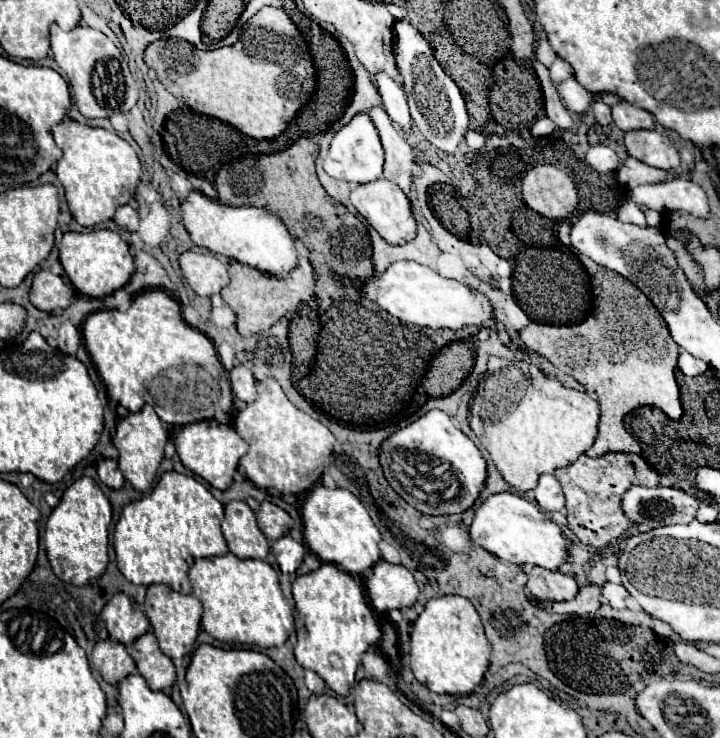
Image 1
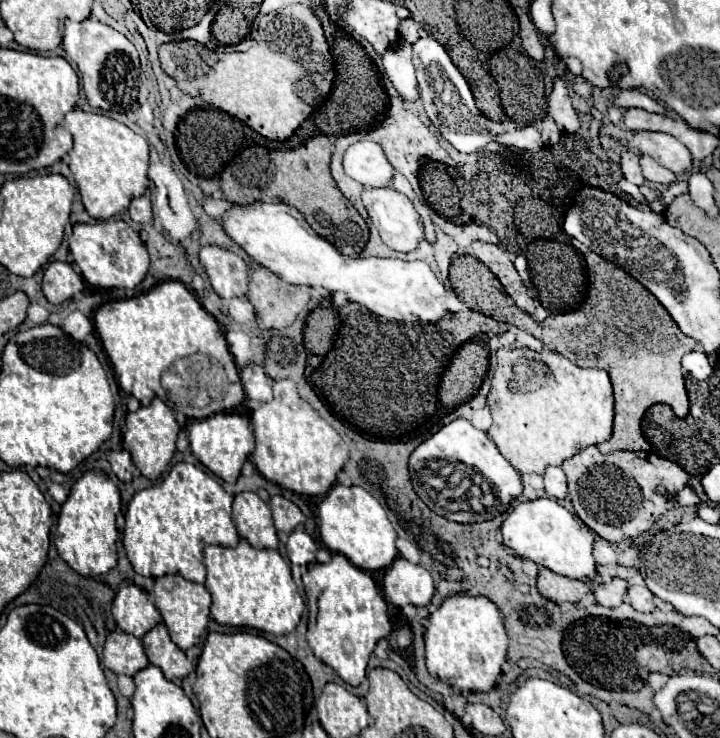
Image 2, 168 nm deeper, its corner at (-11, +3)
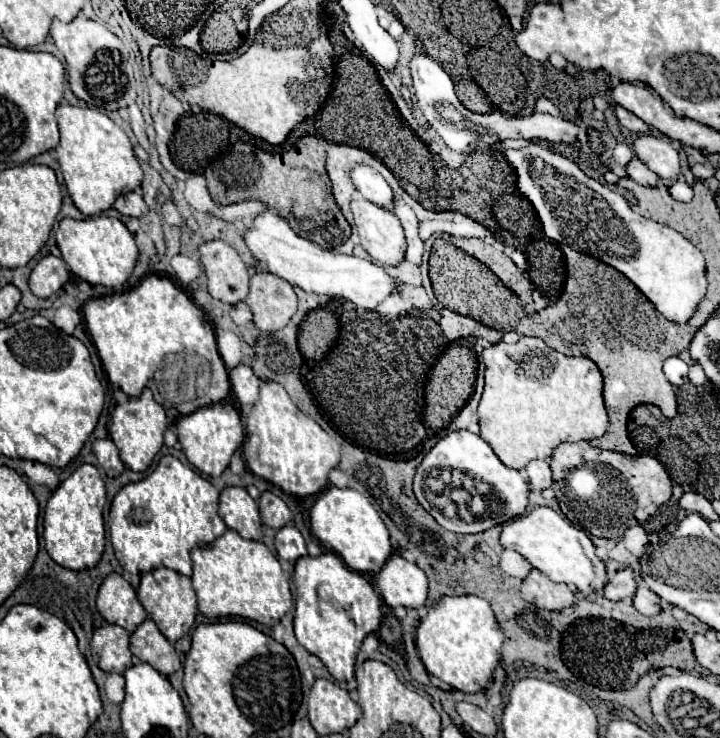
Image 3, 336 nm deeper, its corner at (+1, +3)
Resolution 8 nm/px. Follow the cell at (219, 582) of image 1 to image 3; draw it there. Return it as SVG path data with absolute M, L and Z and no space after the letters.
M228 529L206 547L190 551L194 573L192 587L198 595L198 609L210 617L242 617L274 627L292 609L292 593L278 559L262 541L246 541Z

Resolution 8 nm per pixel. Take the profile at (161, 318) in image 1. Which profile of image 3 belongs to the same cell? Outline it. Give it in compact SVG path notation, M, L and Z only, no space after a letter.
M148 275L142 279L140 287L128 295L90 299L82 313L112 387L122 389L130 397L140 397L142 389L148 385L156 367L168 353L194 351L206 357L212 367L212 387L204 397L196 399L196 405L214 405L228 397L230 381L224 361L216 349L214 327L208 323L204 311L194 305L184 291L176 289L170 279Z

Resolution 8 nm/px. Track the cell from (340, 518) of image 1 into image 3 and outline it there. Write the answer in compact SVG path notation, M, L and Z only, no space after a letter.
M334 485L324 489L310 509L310 529L320 543L332 547L350 569L360 573L378 573L392 555L390 535L384 521L372 503L356 489L338 489Z

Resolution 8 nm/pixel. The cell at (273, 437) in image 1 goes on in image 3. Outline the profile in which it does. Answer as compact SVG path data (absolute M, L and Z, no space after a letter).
M274 381L260 385L260 399L246 417L246 439L242 447L246 465L254 475L298 497L324 491L328 487L328 473L340 461L340 445L314 419L302 413L292 403L286 389Z

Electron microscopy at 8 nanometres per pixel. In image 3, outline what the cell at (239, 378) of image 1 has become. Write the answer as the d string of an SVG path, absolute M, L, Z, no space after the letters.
M238 365L234 369L228 371L230 375L230 383L232 383L232 391L238 397L240 403L256 403L258 401L258 387L260 387L260 379L254 375L254 371L248 365Z

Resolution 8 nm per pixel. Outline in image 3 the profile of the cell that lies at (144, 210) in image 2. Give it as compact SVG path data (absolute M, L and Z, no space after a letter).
M138 191L120 195L114 203L114 209L118 213L122 213L124 217L142 217L142 215L146 215L146 205L144 205L142 195Z

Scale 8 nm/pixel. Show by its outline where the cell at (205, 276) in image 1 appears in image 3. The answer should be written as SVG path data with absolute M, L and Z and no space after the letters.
M208 241L198 247L198 257L204 263L208 277L208 293L222 301L236 305L248 295L248 271L240 255L224 241Z

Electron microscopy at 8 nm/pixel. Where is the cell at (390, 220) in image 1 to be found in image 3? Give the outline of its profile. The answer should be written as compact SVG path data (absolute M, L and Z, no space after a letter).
M368 199L352 201L354 223L362 247L382 265L398 265L406 253L406 239L400 219L390 209L380 209Z

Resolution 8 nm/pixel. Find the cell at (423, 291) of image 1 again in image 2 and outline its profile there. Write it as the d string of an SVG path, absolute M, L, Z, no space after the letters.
M288 203L236 205L224 213L224 231L262 267L294 285L342 291L376 315L396 321L440 321L446 313L448 293L422 261L400 261L380 257L346 257L306 223L304 215Z

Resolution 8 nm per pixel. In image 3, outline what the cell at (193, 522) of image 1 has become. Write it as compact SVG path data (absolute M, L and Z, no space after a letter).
M164 455L148 477L128 483L112 499L110 541L120 565L138 575L168 567L190 577L190 549L208 545L226 531L226 523L218 515L218 495L210 481L176 457Z

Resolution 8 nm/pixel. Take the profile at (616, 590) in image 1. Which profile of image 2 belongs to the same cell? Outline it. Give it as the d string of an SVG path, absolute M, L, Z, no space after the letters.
M638 587L636 589L636 593L632 595L632 605L638 609L638 611L644 611L644 613L650 613L650 611L654 611L656 609L656 605L654 605L654 595L650 593L650 589L648 587Z

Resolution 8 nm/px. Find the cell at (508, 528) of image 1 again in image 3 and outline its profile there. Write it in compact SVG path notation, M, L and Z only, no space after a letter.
M536 507L532 513L522 513L506 521L502 525L500 545L518 551L534 569L542 571L552 581L572 583L582 593L590 593L590 587L602 591L606 585L604 563L596 557L588 533L550 507Z

